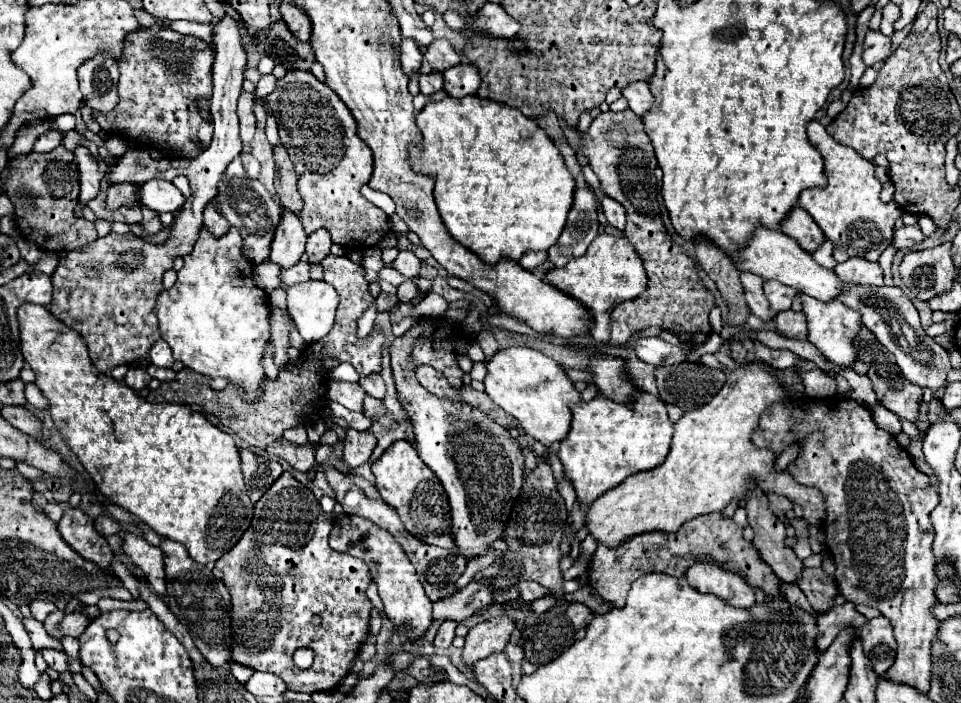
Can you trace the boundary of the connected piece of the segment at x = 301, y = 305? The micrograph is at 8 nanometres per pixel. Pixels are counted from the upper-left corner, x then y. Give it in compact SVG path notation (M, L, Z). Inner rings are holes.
M306 280L288 290L288 312L304 342L322 340L336 316L338 294L324 280Z

